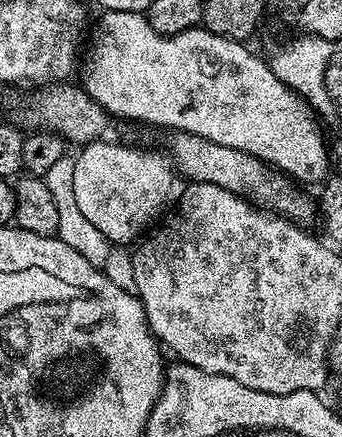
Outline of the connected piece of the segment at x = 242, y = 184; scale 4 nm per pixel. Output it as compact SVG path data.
M175 132L171 137L174 138L170 141L168 156L183 178L224 187L224 191L232 191L237 197L299 227L309 226L313 217L315 220L316 205L315 202L314 205L310 202L310 197L306 194L309 192L295 184L286 174L275 171L259 157L236 151L232 147L220 147L220 143L212 143L212 139L204 139L200 135Z

